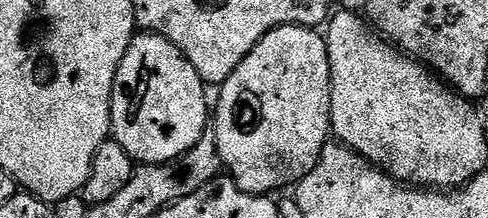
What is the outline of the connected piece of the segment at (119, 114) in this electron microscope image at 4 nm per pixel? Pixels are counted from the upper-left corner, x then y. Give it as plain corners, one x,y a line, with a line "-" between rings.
143,31
135,35
133,42
128,46
120,66
116,70
114,79
114,89
110,99
110,131
112,139
139,165
143,164
170,164
173,160
178,160
200,138
208,132
208,108
206,112
206,92
207,85
202,83
200,74
168,42
168,38
155,36
153,32

